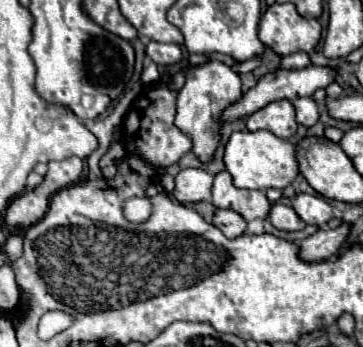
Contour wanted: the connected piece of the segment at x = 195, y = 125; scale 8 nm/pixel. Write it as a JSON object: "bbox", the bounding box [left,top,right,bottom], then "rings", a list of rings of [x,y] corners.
{"bbox":[174,60,242,162],"rings":[[[210,60],[206,64],[186,64],[186,82],[180,88],[174,124],[192,138],[192,150],[202,162],[210,162],[220,140],[218,116],[226,106],[234,104],[242,96],[240,86],[240,76],[224,62]]]}

